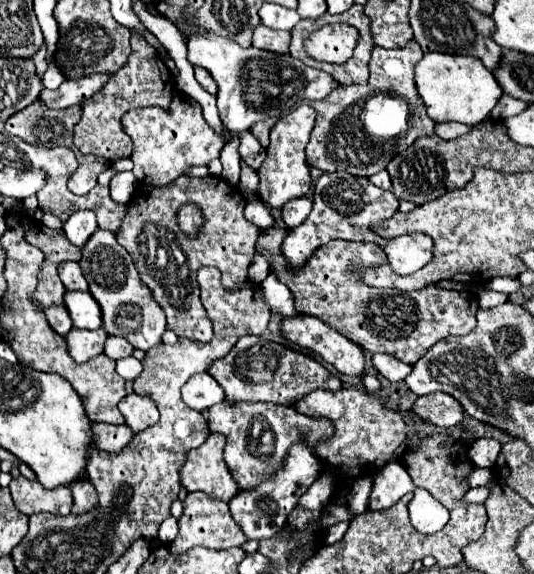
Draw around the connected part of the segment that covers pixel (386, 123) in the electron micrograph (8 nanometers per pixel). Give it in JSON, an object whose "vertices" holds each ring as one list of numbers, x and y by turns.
{"vertices":[[415,39,399,49,375,45,365,85,337,85,325,99,311,101,309,105,317,111,317,119,307,143,309,165,325,173,349,171,359,177,371,177,383,171,387,163,413,145,415,139,435,135,435,121,427,117,413,81,413,67,423,55]]}

